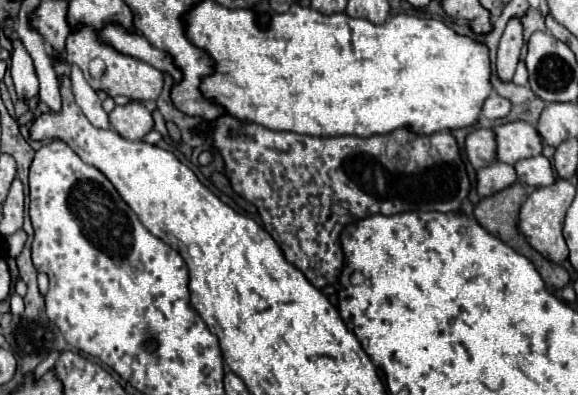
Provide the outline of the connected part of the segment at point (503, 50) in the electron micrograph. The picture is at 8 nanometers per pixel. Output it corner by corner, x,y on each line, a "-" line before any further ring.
510,20
498,46
498,56
496,56
496,74
502,82
510,82
520,58
522,50
522,24
520,20

